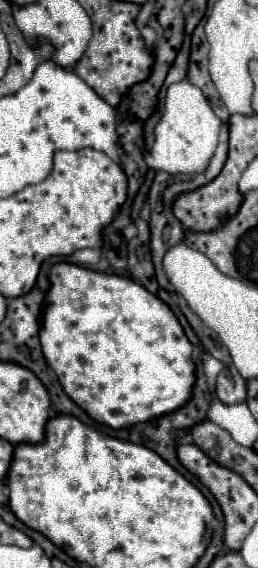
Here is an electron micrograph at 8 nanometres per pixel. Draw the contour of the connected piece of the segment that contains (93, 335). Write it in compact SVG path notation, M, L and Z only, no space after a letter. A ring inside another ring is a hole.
M56 263L50 271L50 291L44 299L44 325L40 331L40 343L42 343L42 351L44 357L48 361L48 365L54 369L54 373L58 375L60 385L64 387L66 395L80 405L94 421L104 423L112 429L124 429L124 427L132 427L136 423L144 423L150 419L156 419L158 415L168 415L170 411L176 411L178 407L182 407L182 403L186 403L186 399L190 399L190 387L194 387L196 383L196 365L190 359L192 357L192 343L186 339L182 325L178 323L176 315L172 313L172 309L154 293L150 293L146 287L142 287L140 283L128 279L128 277L118 277L118 275L106 275L106 273L98 273L74 263Z

